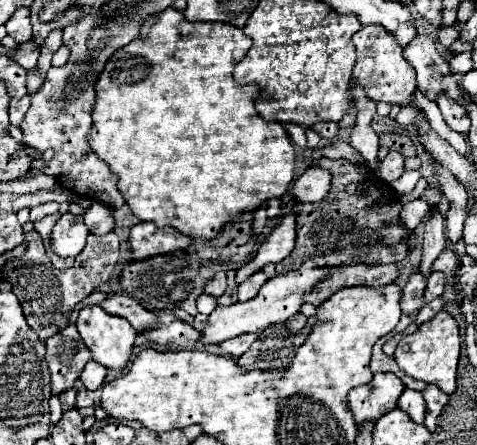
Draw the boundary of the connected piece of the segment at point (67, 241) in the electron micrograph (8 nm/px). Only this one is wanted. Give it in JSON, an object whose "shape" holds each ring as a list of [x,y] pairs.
{"shape":[[[65,213],[55,223],[51,239],[53,239],[53,251],[61,257],[75,257],[83,251],[85,239],[89,235],[89,229],[81,215]]]}

